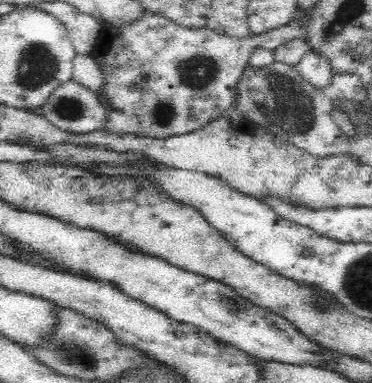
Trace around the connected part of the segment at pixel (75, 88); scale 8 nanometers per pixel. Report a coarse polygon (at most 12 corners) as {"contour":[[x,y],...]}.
{"contour":[[75,79],[50,93],[40,113],[70,134],[100,130],[106,111]]}

